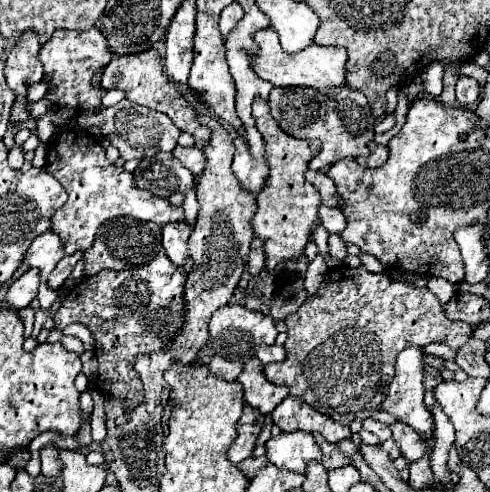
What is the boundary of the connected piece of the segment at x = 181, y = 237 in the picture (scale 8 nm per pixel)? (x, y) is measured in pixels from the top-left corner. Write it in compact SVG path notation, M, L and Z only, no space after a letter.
M172 222L162 226L162 246L168 254L168 258L182 266L188 258L188 248L186 248L186 240L192 232L192 226L188 226L186 222Z

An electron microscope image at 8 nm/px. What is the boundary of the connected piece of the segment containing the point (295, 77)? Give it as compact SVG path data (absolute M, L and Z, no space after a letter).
M262 28L254 32L254 42L258 52L252 56L252 66L260 78L272 82L274 86L312 86L320 92L326 92L332 86L344 86L344 64L346 64L346 50L340 46L320 46L312 44L300 54L288 54L282 50L278 42L278 34L272 28Z

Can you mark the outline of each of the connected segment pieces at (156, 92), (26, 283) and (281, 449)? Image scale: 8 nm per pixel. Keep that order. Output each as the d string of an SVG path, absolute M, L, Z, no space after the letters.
M148 48L142 54L122 54L122 56L114 56L112 62L102 72L102 88L104 90L112 90L112 88L124 90L128 100L166 114L182 132L192 134L196 140L208 140L208 136L210 136L210 128L208 126L202 126L196 120L196 114L184 102L178 86L164 72L162 58L160 58L160 54L158 54L156 48Z
M36 268L26 270L18 280L14 280L14 284L8 286L8 290L6 290L6 304L12 306L14 310L28 306L32 302L32 298L36 298L38 284L40 284L38 270Z
M294 430L294 432L280 432L278 436L270 438L266 442L266 458L270 464L278 468L304 474L306 462L310 460L320 462L322 454L310 434L304 434L302 430Z

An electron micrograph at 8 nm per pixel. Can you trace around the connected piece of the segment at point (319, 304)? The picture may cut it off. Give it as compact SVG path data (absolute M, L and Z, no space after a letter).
M340 264L340 266L332 268L332 270L328 270L326 276L324 276L324 280L322 280L322 284L320 284L320 288L318 288L318 292L316 292L316 294L308 294L308 298L304 300L304 304L300 306L300 310L296 310L296 314L290 314L290 318L284 320L284 322L286 322L286 328L288 328L288 330L286 330L288 338L286 338L286 342L284 342L286 360L282 360L282 362L278 362L278 364L272 362L272 364L264 366L266 378L268 378L272 384L284 384L284 386L288 386L288 388L290 388L290 394L302 398L302 400L308 402L314 410L318 410L318 412L322 412L322 414L328 414L332 420L336 420L336 422L340 422L340 424L344 424L344 426L350 426L352 420L366 420L366 418L370 418L372 412L380 410L380 402L384 402L388 384L392 382L392 376L394 376L394 362L396 362L396 356L398 356L404 348L408 348L408 346L426 346L426 344L430 344L430 342L444 342L444 344L448 344L450 348L456 350L456 348L460 348L460 346L470 338L470 334L472 334L472 326L464 324L464 322L452 322L452 320L446 318L440 300L438 300L426 286L424 286L424 288L418 288L418 286L408 284L408 282L392 280L392 278L386 276L386 274L368 272L364 266L350 268L350 266L346 266L346 264Z

